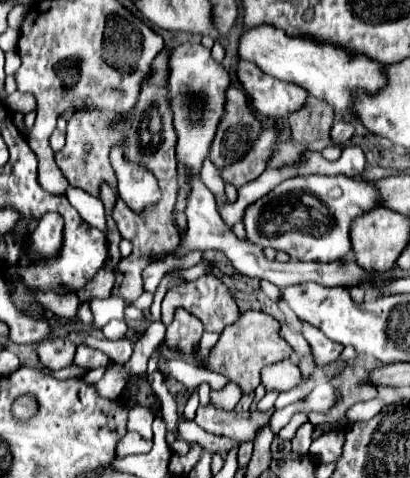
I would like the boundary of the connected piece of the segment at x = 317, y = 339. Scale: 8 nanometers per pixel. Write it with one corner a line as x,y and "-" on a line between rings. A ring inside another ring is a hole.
303,323
301,333
303,333
303,337
307,339
307,343
309,343
309,347
311,347
311,355
313,355
313,361
315,361
317,367
329,365
329,363
335,361
335,359
341,355
341,351
343,351
343,347
341,347
339,343
327,339
327,337
325,337
319,329
315,329
313,325

